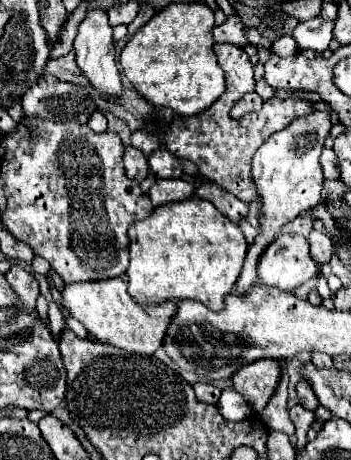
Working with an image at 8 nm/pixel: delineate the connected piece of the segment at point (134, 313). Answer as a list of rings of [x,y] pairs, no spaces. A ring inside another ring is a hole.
[[[127,275],[97,283],[65,285],[63,303],[69,309],[71,317],[81,321],[97,341],[139,355],[153,355],[163,345],[167,327],[177,309],[175,301],[163,303],[159,307],[137,307],[137,303],[133,303],[133,299],[129,299],[127,295]]]

